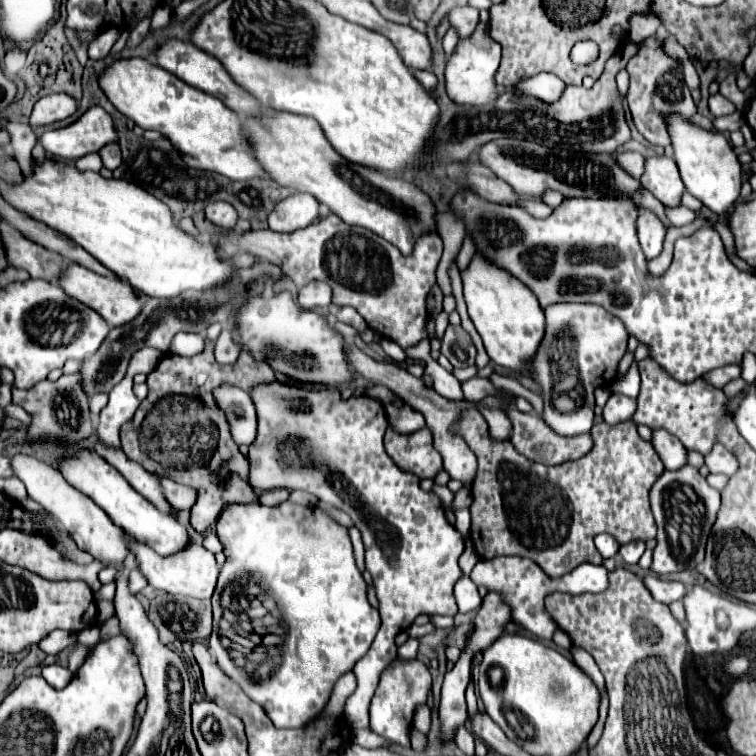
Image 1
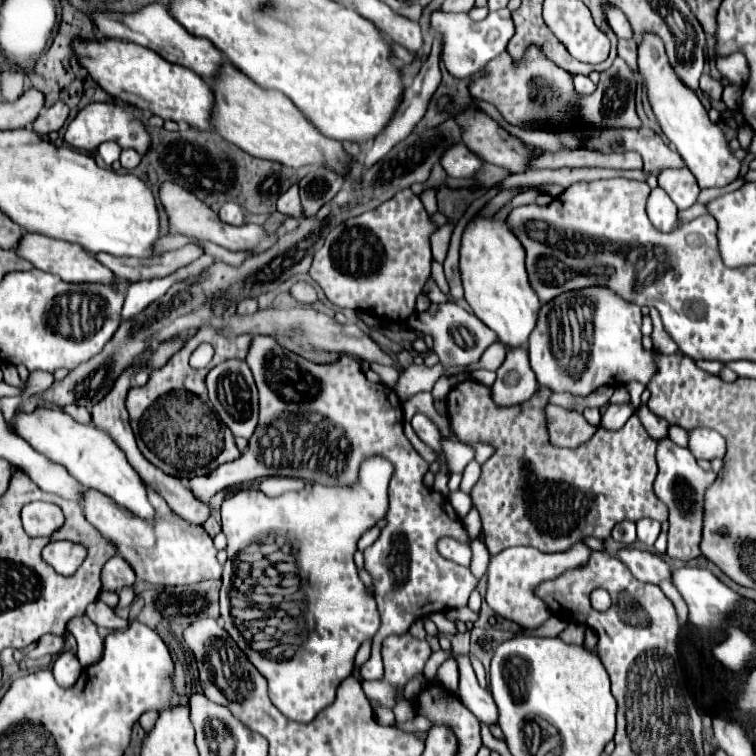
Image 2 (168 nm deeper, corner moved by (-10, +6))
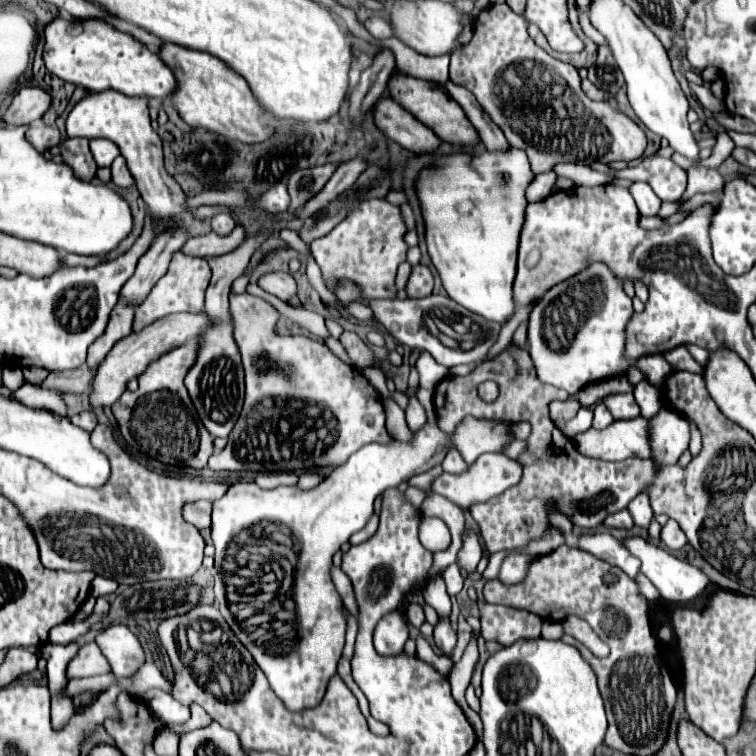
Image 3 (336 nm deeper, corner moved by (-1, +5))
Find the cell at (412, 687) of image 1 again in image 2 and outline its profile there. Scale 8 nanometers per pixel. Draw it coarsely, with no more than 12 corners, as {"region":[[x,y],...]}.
{"region":[[412,635],[382,643],[384,677],[362,681],[366,697],[394,709],[432,649]]}

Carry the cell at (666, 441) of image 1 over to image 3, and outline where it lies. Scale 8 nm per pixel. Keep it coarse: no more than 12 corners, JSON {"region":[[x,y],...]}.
{"region":[[609,394],[603,404],[617,420],[641,414],[633,394]]}

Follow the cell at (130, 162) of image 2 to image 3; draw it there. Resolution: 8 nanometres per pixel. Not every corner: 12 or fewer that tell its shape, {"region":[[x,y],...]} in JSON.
{"region":[[123,156],[111,164],[111,180],[117,188],[129,188],[133,176]]}

